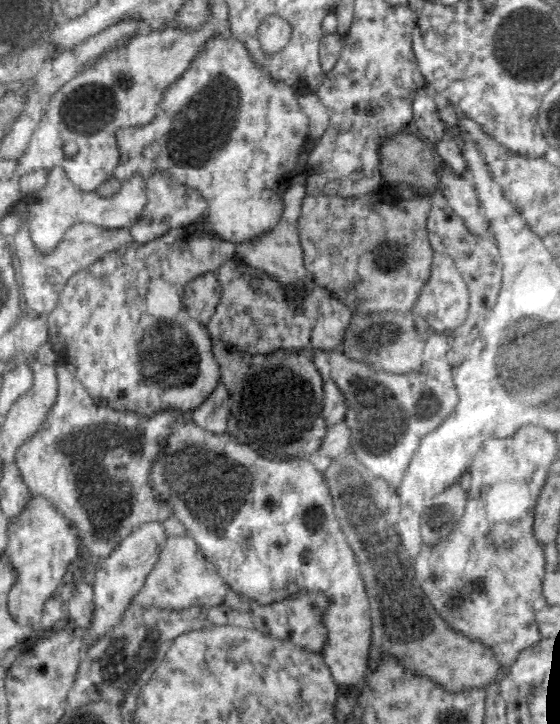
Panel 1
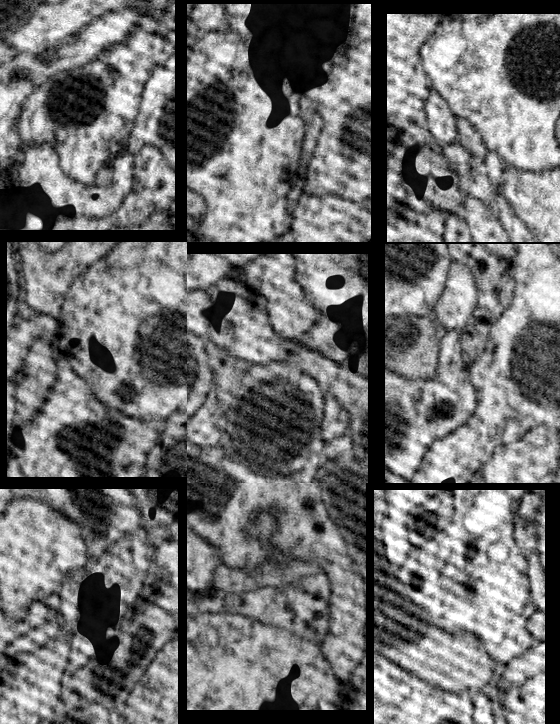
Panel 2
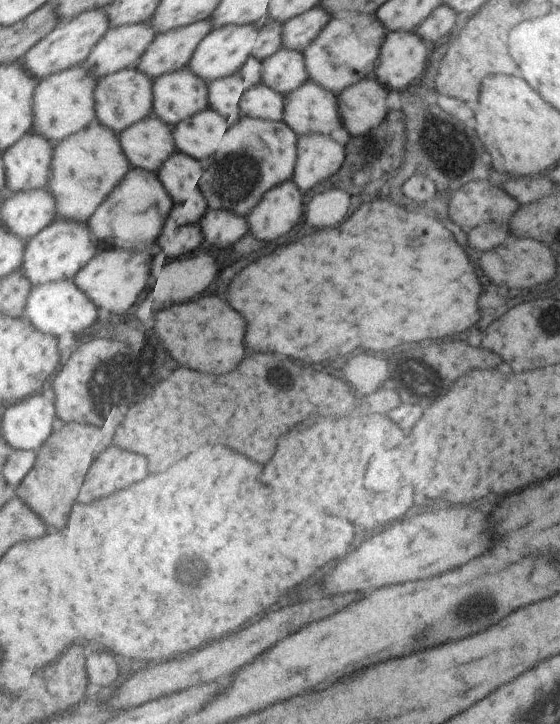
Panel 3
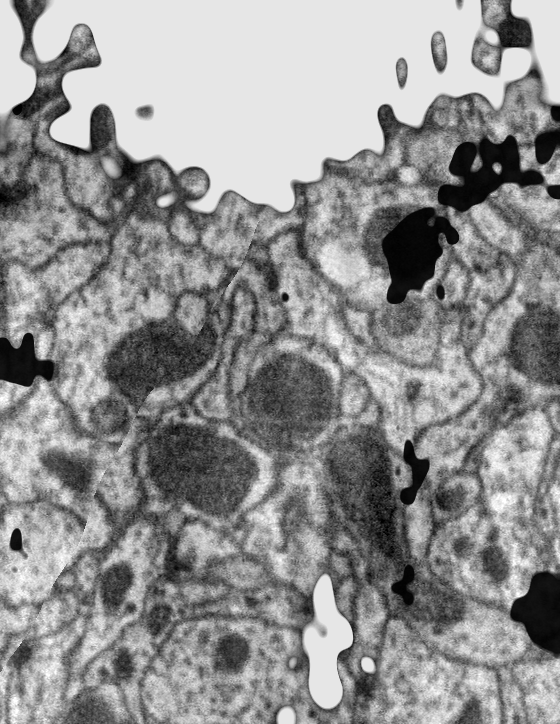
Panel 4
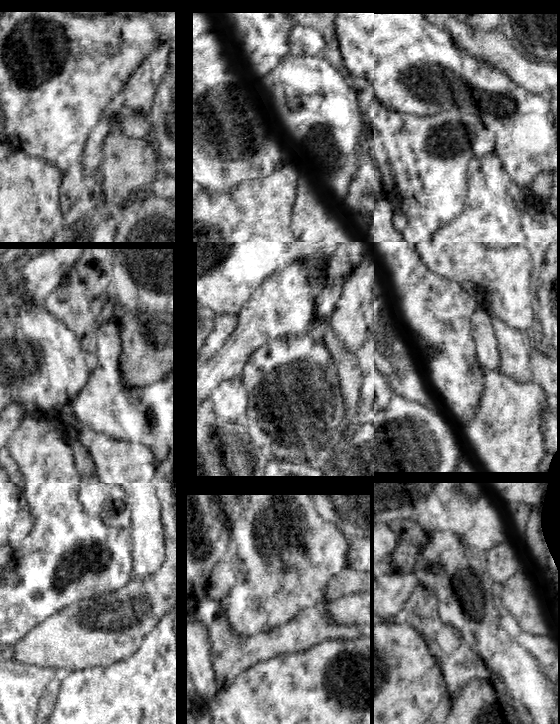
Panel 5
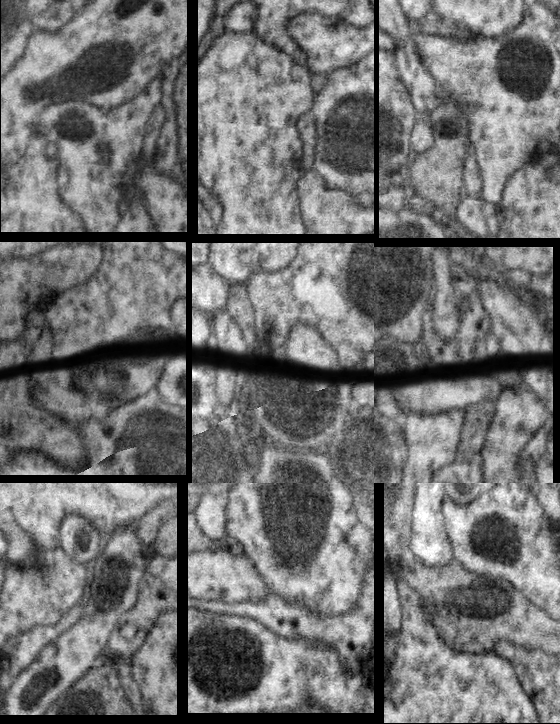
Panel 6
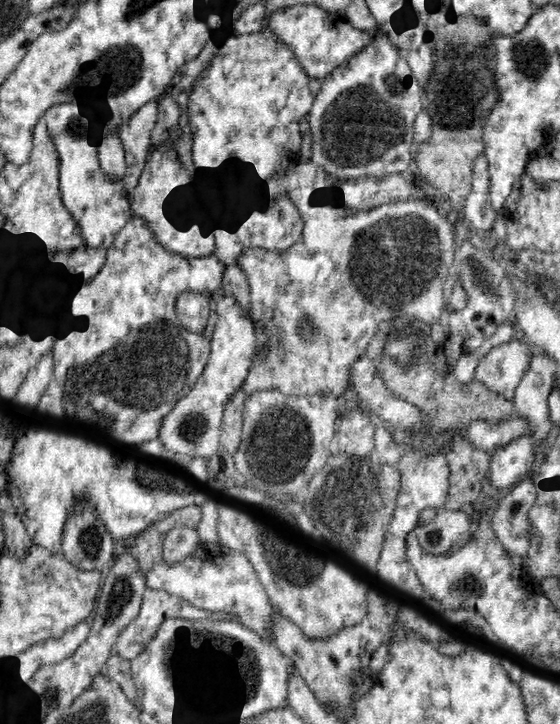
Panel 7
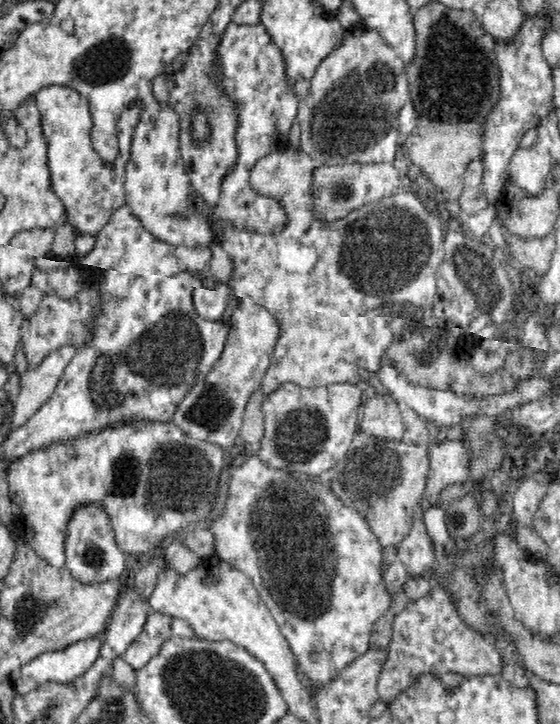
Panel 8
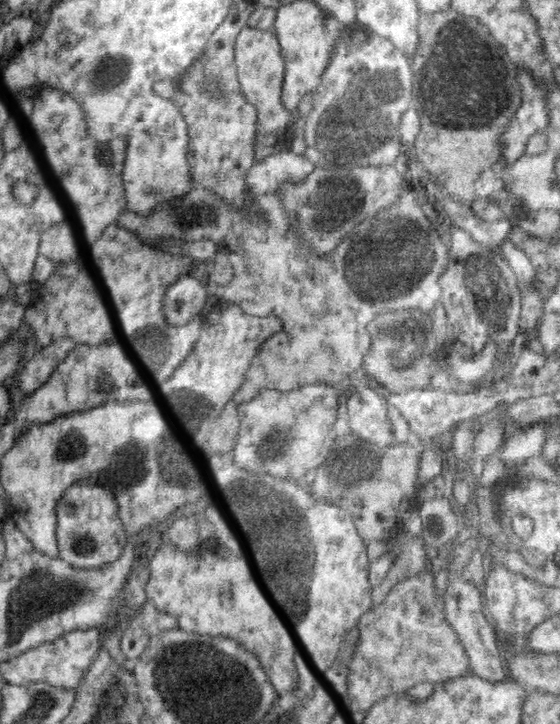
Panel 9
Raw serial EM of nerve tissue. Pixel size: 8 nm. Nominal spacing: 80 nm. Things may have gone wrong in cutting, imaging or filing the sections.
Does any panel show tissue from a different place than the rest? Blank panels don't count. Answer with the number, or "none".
3

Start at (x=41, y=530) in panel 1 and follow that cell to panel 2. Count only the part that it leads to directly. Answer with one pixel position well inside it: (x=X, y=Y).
(x=32, y=547)

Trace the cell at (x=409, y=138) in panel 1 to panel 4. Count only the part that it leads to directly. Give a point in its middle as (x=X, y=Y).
(x=437, y=151)

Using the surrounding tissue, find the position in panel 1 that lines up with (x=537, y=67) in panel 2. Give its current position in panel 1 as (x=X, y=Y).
(x=524, y=53)

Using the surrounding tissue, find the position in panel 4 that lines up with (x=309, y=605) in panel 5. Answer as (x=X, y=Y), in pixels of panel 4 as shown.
(x=266, y=587)

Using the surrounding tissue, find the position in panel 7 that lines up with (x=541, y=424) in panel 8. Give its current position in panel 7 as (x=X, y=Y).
(x=522, y=437)

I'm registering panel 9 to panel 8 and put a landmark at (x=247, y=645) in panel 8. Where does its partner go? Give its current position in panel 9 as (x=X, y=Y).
(x=245, y=636)

